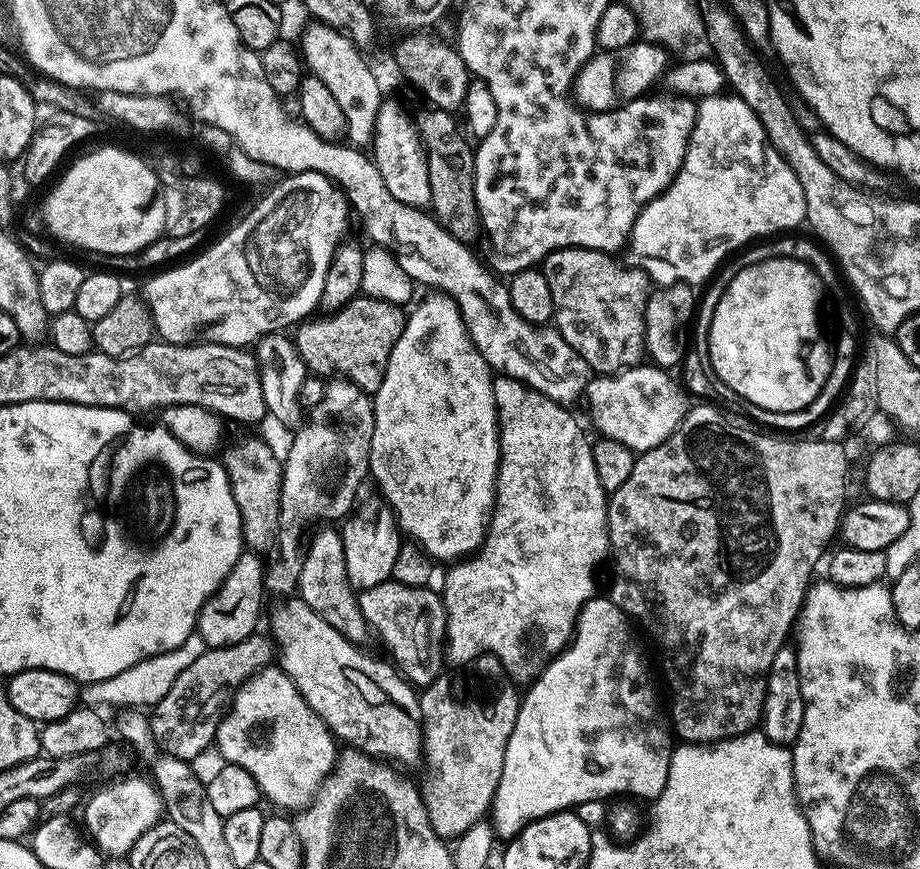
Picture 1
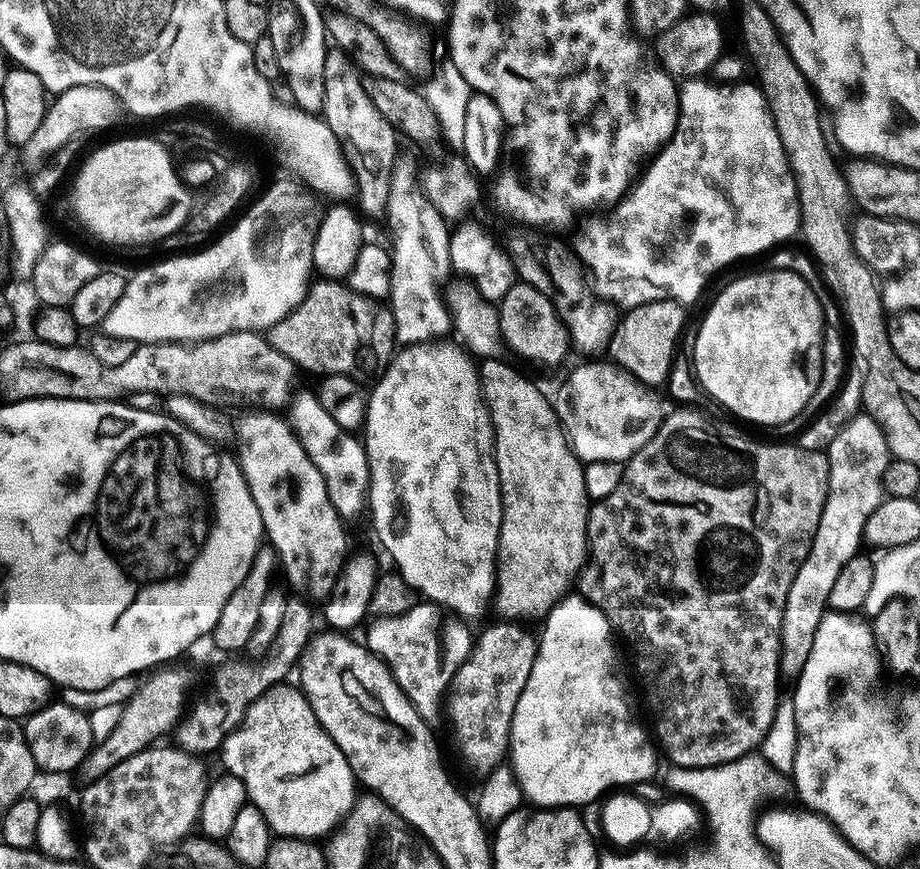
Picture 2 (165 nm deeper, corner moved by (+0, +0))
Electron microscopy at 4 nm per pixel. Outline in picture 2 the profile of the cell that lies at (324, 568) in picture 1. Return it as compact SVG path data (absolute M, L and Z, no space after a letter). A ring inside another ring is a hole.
M260 411L262 412L248 412L234 424L234 436L240 439L238 463L246 478L246 486L250 486L250 494L258 506L258 514L262 514L264 535L267 543L276 551L282 576L296 588L302 588L314 596L320 596L319 598L327 597L350 552L348 536L344 533L345 521L331 505L326 482L318 467L307 457L291 423L283 416L284 421L275 411Z

